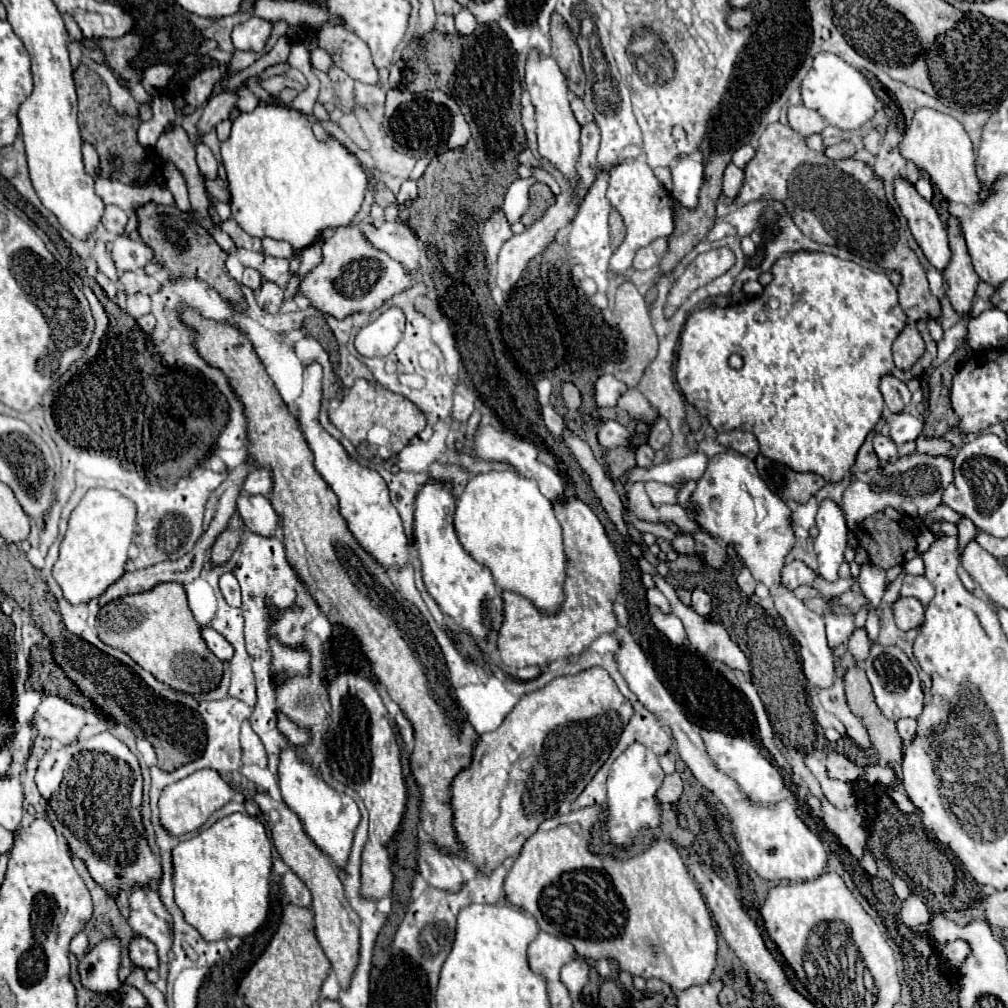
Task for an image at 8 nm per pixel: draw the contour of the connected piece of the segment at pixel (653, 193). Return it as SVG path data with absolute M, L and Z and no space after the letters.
M626 160L618 164L610 174L608 184L608 200L610 204L622 214L626 224L626 238L620 248L610 258L610 274L622 274L632 266L632 258L638 248L648 246L656 238L670 236L674 232L674 218L672 218L672 196L666 188L656 180L652 168L644 160Z

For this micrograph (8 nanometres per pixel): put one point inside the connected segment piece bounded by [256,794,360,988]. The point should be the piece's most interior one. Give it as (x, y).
(337, 924)

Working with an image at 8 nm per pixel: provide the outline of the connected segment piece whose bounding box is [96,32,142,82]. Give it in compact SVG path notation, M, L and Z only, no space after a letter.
M130 32L130 34L122 36L122 38L100 38L100 40L96 40L96 44L104 52L104 56L110 62L112 70L116 70L122 78L126 78L130 82L140 82L142 74L128 66L128 62L142 48L142 42L140 42L138 34Z

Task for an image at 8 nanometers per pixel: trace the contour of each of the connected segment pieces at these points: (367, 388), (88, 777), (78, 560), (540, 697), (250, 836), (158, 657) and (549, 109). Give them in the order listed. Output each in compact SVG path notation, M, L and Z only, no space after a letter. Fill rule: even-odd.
M356 380L354 386L350 388L350 392L342 398L340 406L336 410L334 408L328 410L328 416L330 416L332 424L358 448L358 452L362 456L370 456L370 458L380 456L382 460L388 460L390 456L398 454L426 426L426 416L414 402L410 402L402 394L390 392L390 390L382 388L380 384L372 384L368 380ZM374 424L382 424L392 432L388 446L372 446L368 442L366 434Z
M102 732L90 740L78 740L60 750L48 750L40 760L36 772L36 786L46 800L46 816L56 832L66 838L72 856L84 860L90 876L116 900L120 890L132 892L134 888L158 888L162 866L158 856L150 850L146 830L142 824L142 770L132 750L112 736Z
M92 488L72 512L66 536L60 546L60 558L54 566L54 578L62 586L70 604L90 602L102 596L108 586L122 578L128 548L136 538L136 506L116 490Z
M604 668L554 678L544 688L522 696L498 730L480 736L470 768L460 772L452 784L454 828L464 846L464 858L486 874L498 868L506 858L516 858L524 842L538 830L540 822L558 812L562 800L570 804L580 796L596 770L608 760L632 714L632 704L620 694L616 682L612 682Z
M230 814L214 822L198 836L180 842L174 852L174 894L184 912L204 940L230 936L250 936L268 914L272 844L264 824L248 814Z
M158 584L144 594L132 594L104 604L98 612L98 636L104 644L124 650L156 680L186 694L206 694L220 686L224 664L200 638L200 626L188 608L182 584Z
M530 50L526 58L526 88L536 108L540 156L556 166L566 178L576 178L576 162L580 156L580 124L570 110L566 78L552 56L542 54L540 50Z

